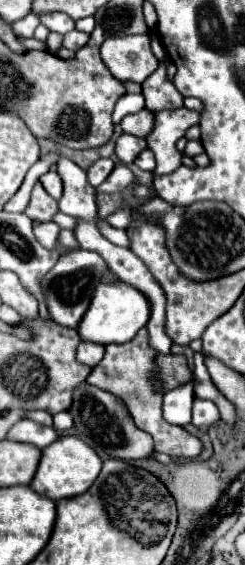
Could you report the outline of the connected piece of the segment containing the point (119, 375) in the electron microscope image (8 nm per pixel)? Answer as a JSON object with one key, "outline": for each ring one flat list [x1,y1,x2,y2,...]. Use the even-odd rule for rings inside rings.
{"outline":[[143,328,143,330,139,330,139,334,131,342,107,346,105,358,91,370,87,382,115,394,117,398,121,398,127,404,137,428,141,428,143,432,147,432,153,438,155,452,169,454,171,458,177,458,177,460,197,458,203,450,203,442,197,436,189,434,185,428,165,422,165,418,161,416,163,392,159,388,155,388,159,382,155,356,157,356,157,352,149,346,149,334]]}

